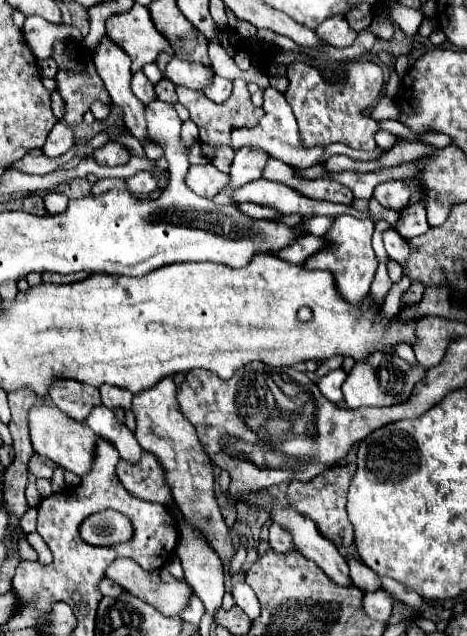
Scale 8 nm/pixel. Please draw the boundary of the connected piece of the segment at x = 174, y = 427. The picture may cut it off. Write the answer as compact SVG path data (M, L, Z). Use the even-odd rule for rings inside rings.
M167 376L153 388L133 396L131 410L137 420L135 438L139 440L139 444L143 446L145 452L151 452L159 460L159 464L163 468L165 482L169 484L173 500L179 506L183 518L187 522L195 524L203 534L207 534L213 550L221 556L221 560L229 562L235 554L235 546L231 542L231 532L219 512L217 498L213 492L213 486L215 486L213 464L207 458L207 454L203 454L203 448L199 446L199 438L197 438L191 422L187 422L187 418L183 418L183 414L179 414L175 394L177 394L177 386L175 386L173 378Z

